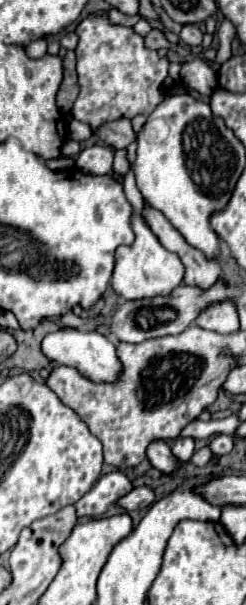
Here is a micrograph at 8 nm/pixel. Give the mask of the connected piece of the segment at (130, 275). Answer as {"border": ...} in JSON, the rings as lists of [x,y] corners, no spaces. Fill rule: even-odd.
{"border":[[[141,215],[131,217],[131,229],[135,231],[135,241],[131,245],[121,245],[115,251],[115,269],[111,277],[113,291],[125,299],[143,299],[171,293],[171,289],[175,289],[175,285],[183,281],[181,259],[159,243]]]}

